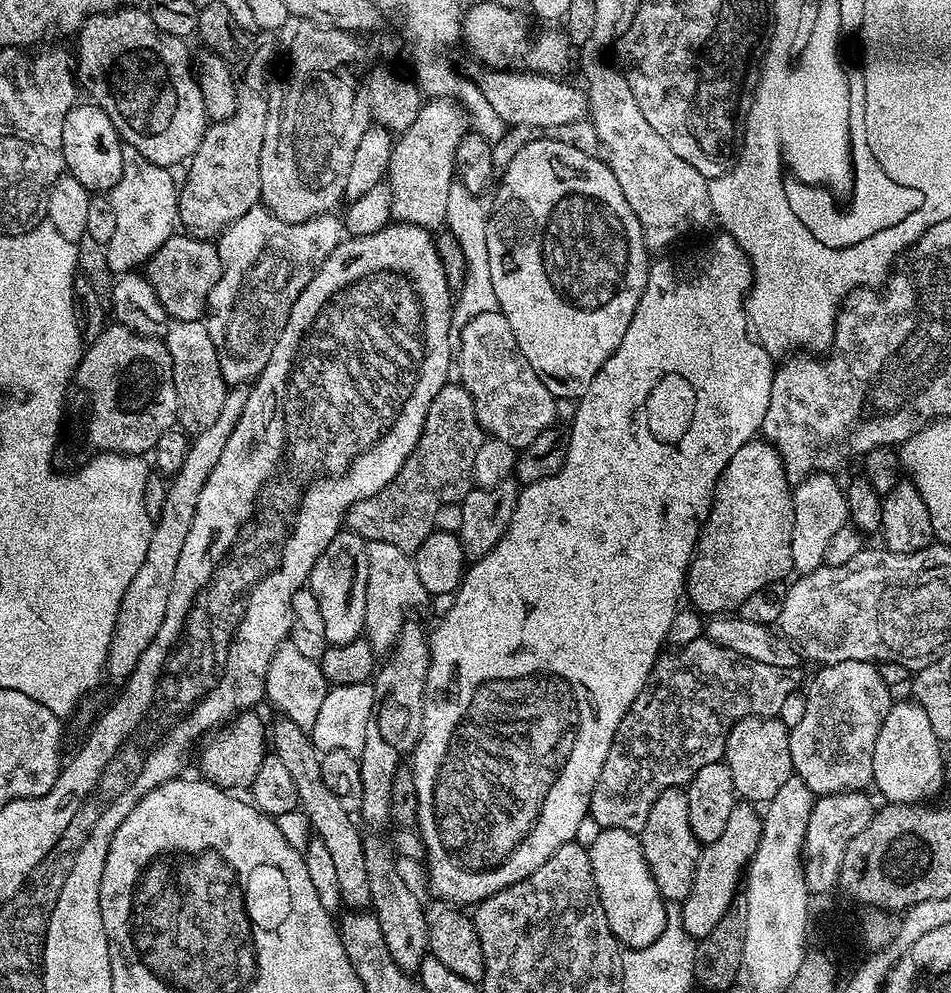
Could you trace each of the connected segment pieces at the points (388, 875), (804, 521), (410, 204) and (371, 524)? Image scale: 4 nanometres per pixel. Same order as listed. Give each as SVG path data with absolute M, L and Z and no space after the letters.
M364 836L364 854L366 856L366 874L370 882L370 892L372 894L371 907L374 909L374 915L378 918L378 926L382 926L382 934L386 938L386 950L390 950L390 958L403 972L416 974L420 971L420 964L425 956L429 955L428 951L428 921L429 917L424 916L424 908L420 905L418 897L412 893L410 885L404 881L402 873L396 869L396 856L392 853L392 848L380 836Z
M816 470L795 485L792 493L794 530L792 531L792 566L797 573L812 572L824 564L829 540L849 523L848 497L842 484L828 470Z
M432 98L421 103L418 118L395 137L392 145L386 183L392 195L393 221L429 230L445 227L456 152L469 128L469 117L455 100Z
M444 384L442 390L434 394L434 402L430 402L416 449L388 484L348 507L347 531L358 533L365 542L390 542L390 546L398 546L398 550L415 554L418 546L422 546L434 531L435 511L442 503L440 495L444 492L445 501L459 502L472 491L475 450L485 439L486 433L476 417L474 402L463 384Z

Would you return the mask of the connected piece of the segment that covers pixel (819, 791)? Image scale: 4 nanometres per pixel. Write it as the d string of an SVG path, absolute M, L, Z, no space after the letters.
M843 660L837 664L825 664L819 669L821 672L812 680L812 685L806 688L806 715L798 726L790 729L790 758L792 759L792 770L795 775L806 782L806 786L817 796L829 796L835 792L859 792L867 789L872 784L872 767L874 766L874 742L878 742L878 730L882 730L882 722L886 718L889 708L894 703L891 696L890 686L882 678L879 667L875 663L866 660Z

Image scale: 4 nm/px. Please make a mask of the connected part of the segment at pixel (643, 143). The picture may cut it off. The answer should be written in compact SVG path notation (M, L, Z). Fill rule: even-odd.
M584 56L580 60L584 67L584 80L588 99L588 109L594 130L600 139L603 155L606 157L608 169L618 178L618 186L622 186L622 194L633 203L634 218L638 218L638 226L642 226L642 238L649 253L660 254L663 248L668 248L672 240L668 237L668 219L677 216L684 225L680 232L688 236L691 232L700 232L709 223L713 223L710 194L708 193L709 181L690 162L686 162L674 154L674 150L666 144L666 138L646 120L642 114L642 106L638 106L638 98L634 98L634 90L630 90L630 82L624 80L624 74L619 67L611 63L603 64L596 56Z

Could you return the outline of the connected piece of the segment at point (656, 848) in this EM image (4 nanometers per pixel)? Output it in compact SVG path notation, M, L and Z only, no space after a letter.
M668 788L654 802L646 818L642 833L644 857L652 871L652 877L665 901L681 901L692 893L692 883L696 877L696 864L700 861L702 845L690 826L688 813L688 793L678 788Z

